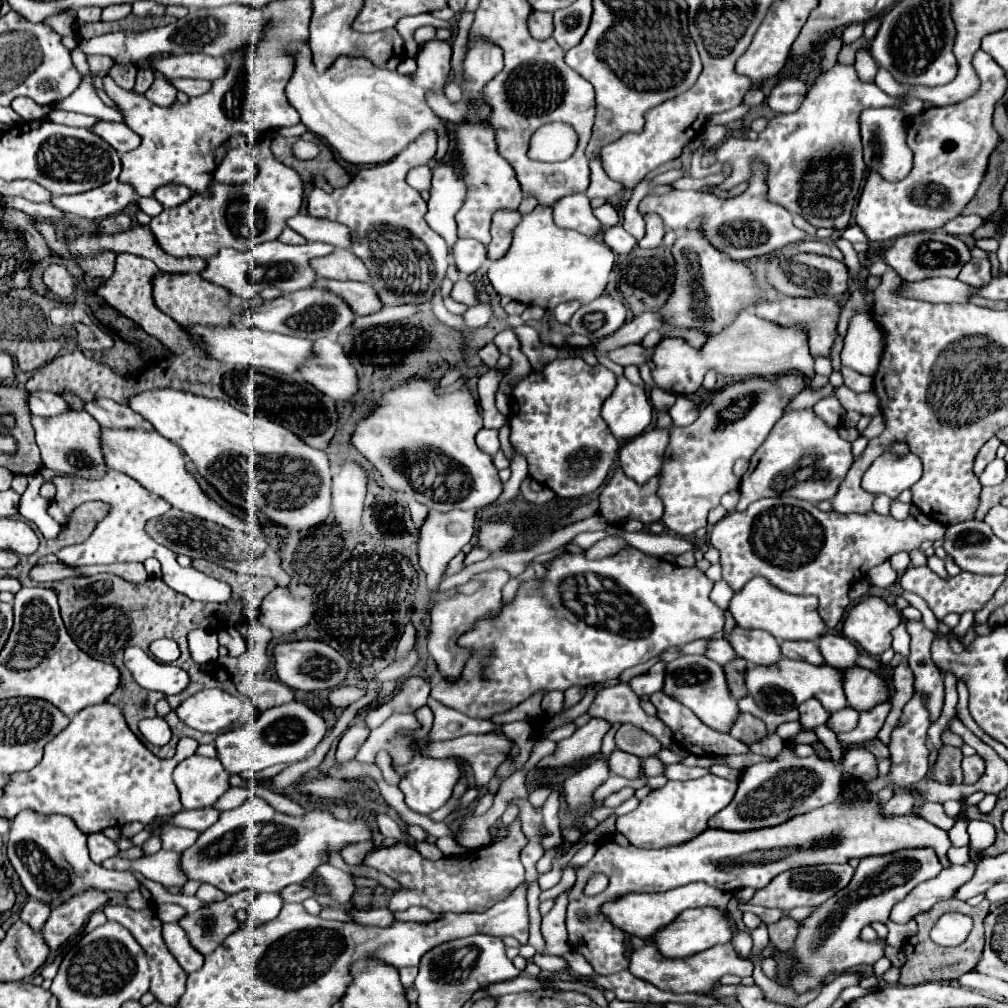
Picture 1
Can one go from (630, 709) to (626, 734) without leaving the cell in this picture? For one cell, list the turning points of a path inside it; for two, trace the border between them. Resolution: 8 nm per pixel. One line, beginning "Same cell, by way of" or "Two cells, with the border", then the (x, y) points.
Two cells, with the border (621, 725), (631, 724), (636, 725), (638, 728), (644, 729), (653, 737), (656, 737), (663, 744), (664, 748)

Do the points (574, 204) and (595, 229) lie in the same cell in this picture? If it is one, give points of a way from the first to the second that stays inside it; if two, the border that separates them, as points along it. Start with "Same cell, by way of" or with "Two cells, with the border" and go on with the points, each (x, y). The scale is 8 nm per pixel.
Same cell, by way of (584, 215)

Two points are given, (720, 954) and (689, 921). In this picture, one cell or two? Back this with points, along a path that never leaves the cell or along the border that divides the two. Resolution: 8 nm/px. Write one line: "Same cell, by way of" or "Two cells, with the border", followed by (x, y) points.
Two cells, with the border (650, 942), (658, 949), (661, 955), (669, 959), (690, 957), (705, 951), (705, 949), (709, 949), (709, 947), (732, 942)

